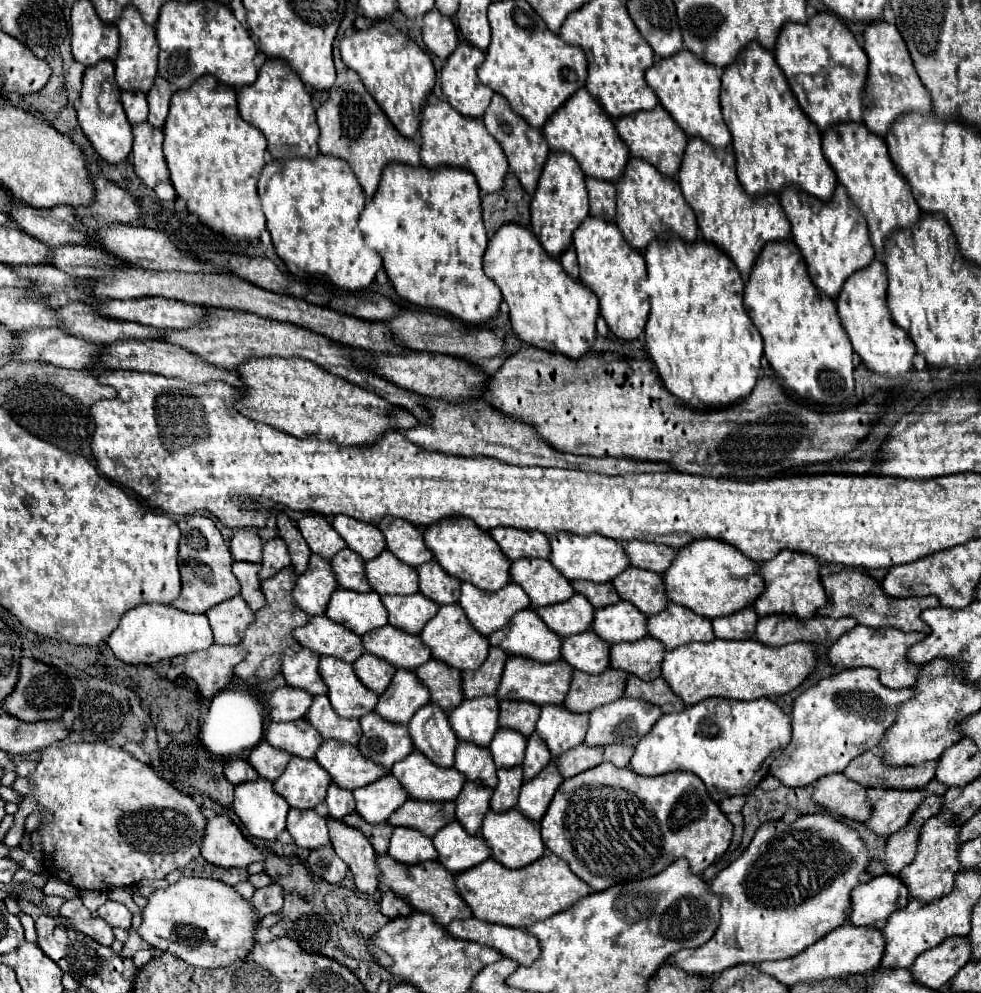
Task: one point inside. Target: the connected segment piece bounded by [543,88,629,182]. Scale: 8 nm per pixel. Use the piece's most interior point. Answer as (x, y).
(581, 127)

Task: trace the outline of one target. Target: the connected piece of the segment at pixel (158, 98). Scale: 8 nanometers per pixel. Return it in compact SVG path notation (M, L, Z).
M157 76L151 90L147 92L147 102L149 102L149 118L147 118L147 122L151 126L163 128L171 96L173 96L173 86L165 78Z

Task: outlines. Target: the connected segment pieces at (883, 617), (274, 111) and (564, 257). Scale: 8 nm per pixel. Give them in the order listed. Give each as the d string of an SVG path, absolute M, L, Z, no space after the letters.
M845 568L837 574L831 574L829 578L823 580L825 592L827 592L827 606L819 608L817 614L819 616L829 616L829 618L845 618L845 616L853 616L857 618L859 624L871 626L871 628L883 628L883 626L893 626L899 628L903 632L925 632L929 634L931 628L921 620L921 612L925 608L933 608L939 606L939 598L937 596L927 596L927 598L891 598L883 592L881 584L871 578L869 574L861 572L861 570L851 570Z
M279 58L267 60L259 70L257 80L239 90L237 100L241 118L255 128L261 128L267 138L267 150L275 160L315 158L319 154L319 126L315 120L311 96L287 62Z
M569 246L569 248L561 254L559 260L561 260L565 272L569 272L573 278L579 276L579 266L577 266L577 256L575 256L575 248L573 248L573 246Z

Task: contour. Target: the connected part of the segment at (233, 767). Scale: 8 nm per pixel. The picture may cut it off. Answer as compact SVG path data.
M231 758L225 762L225 776L231 784L241 784L241 782L255 780L259 774L255 772L255 768L247 760Z

